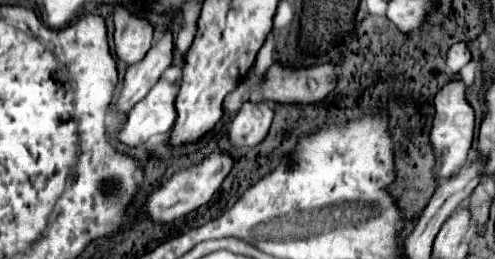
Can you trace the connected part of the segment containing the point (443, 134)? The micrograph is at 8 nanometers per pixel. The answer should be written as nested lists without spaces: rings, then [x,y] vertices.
[[[460,80],[448,82],[434,98],[436,114],[430,130],[430,144],[434,152],[434,168],[432,174],[436,178],[436,184],[456,176],[456,172],[464,166],[466,154],[472,146],[472,134],[474,134],[474,110],[466,102],[466,84]]]

